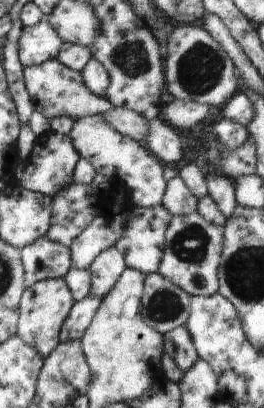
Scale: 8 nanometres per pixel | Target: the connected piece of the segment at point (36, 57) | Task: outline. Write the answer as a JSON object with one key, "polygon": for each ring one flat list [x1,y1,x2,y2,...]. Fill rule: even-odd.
{"polygon":[[46,17,34,26,23,27,17,48,21,65,31,67,57,58,63,43]]}

